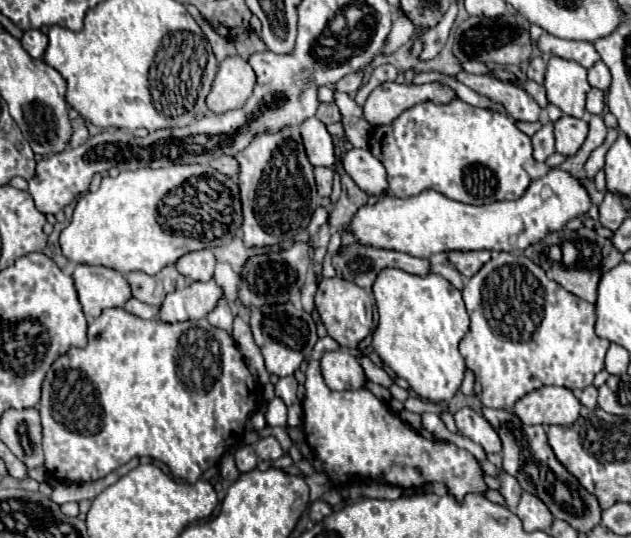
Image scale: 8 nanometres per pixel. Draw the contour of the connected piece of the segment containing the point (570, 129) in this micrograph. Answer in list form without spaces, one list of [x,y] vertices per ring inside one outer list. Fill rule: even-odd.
[[[562,115],[558,121],[554,121],[554,135],[556,135],[556,151],[564,157],[574,155],[580,145],[586,139],[588,123],[576,117]]]

